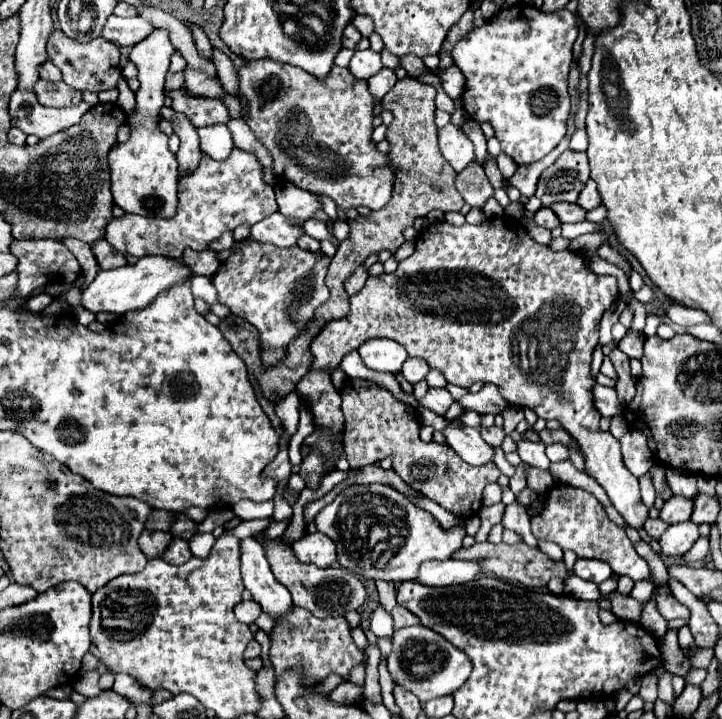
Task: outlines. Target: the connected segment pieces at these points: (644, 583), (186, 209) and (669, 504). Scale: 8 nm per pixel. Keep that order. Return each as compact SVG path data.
M638 580L630 594L634 594L634 598L640 600L640 602L648 602L652 592L654 592L654 584L650 580Z
M234 146L226 160L212 160L202 152L198 168L178 182L178 210L174 218L138 218L136 214L124 214L106 226L106 240L116 252L128 256L128 264L144 254L180 258L186 248L206 250L224 232L234 232L242 224L252 226L274 212L278 212L274 186L264 182L262 164L252 152Z
M672 496L670 500L666 500L664 508L660 510L660 518L668 524L678 524L678 522L686 522L692 516L692 506L694 500L686 498L686 496Z

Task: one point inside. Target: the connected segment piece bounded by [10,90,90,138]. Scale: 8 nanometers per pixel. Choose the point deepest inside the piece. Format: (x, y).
(27, 113)

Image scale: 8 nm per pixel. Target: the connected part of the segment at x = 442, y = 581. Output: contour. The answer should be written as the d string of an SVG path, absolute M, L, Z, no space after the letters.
M442 560L442 562L424 562L420 564L416 582L424 586L452 586L470 582L480 568L474 562L464 560Z

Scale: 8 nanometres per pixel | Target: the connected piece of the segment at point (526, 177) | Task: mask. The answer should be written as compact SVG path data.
M564 136L564 140L562 140L546 158L542 158L540 162L532 164L532 166L518 166L516 174L514 174L508 182L510 182L512 186L516 186L516 188L520 190L520 194L532 196L534 190L536 190L536 182L538 182L542 170L548 168L548 166L550 166L566 148L568 148L568 144L570 144L570 136Z

